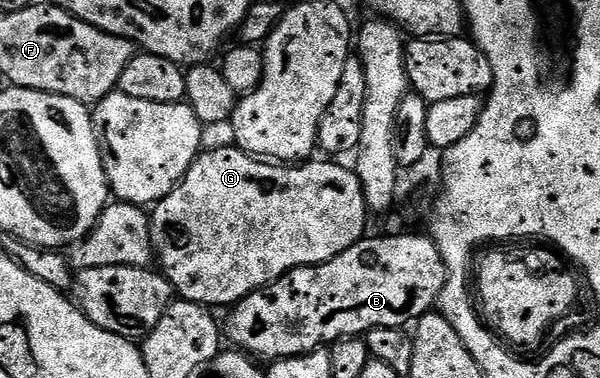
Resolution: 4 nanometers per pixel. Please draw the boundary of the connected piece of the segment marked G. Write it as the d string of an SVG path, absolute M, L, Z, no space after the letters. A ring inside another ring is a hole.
M235 147L229 149L212 149L201 152L196 161L186 171L183 179L175 185L161 201L157 201L150 213L150 236L154 250L155 260L158 262L159 272L164 274L173 290L183 300L193 301L199 305L229 305L233 306L243 297L250 296L254 291L271 285L272 282L283 277L292 269L300 269L303 265L321 265L324 261L329 261L338 256L342 251L346 251L354 242L361 240L365 236L364 228L368 225L370 210L368 204L364 202L362 195L362 183L356 177L351 168L343 169L340 165L335 165L335 160L320 159L316 161L309 159L303 163L269 163L264 159L257 159L251 153L243 153Z

